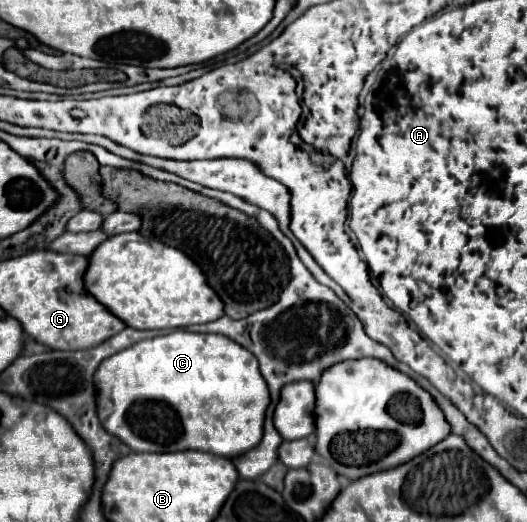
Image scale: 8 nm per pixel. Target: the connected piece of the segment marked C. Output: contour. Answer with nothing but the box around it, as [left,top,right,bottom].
[94,330,270,458]

